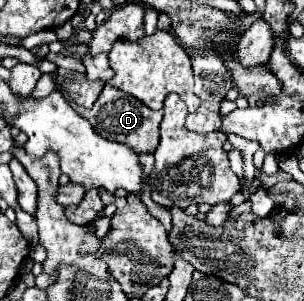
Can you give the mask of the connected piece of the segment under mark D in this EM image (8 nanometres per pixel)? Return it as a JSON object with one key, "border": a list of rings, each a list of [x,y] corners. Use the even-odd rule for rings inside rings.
{"border":[[[108,84],[104,86],[102,94],[98,96],[98,100],[94,102],[92,108],[78,106],[68,94],[61,93],[80,116],[90,120],[92,128],[100,136],[116,140],[116,142],[122,142],[128,148],[132,148],[136,154],[152,154],[156,150],[156,146],[158,146],[158,126],[160,126],[162,114],[164,114],[162,110],[150,110],[146,104],[142,104],[134,96],[130,96],[130,94],[122,92],[122,90],[116,90],[116,88],[108,86]]]}

